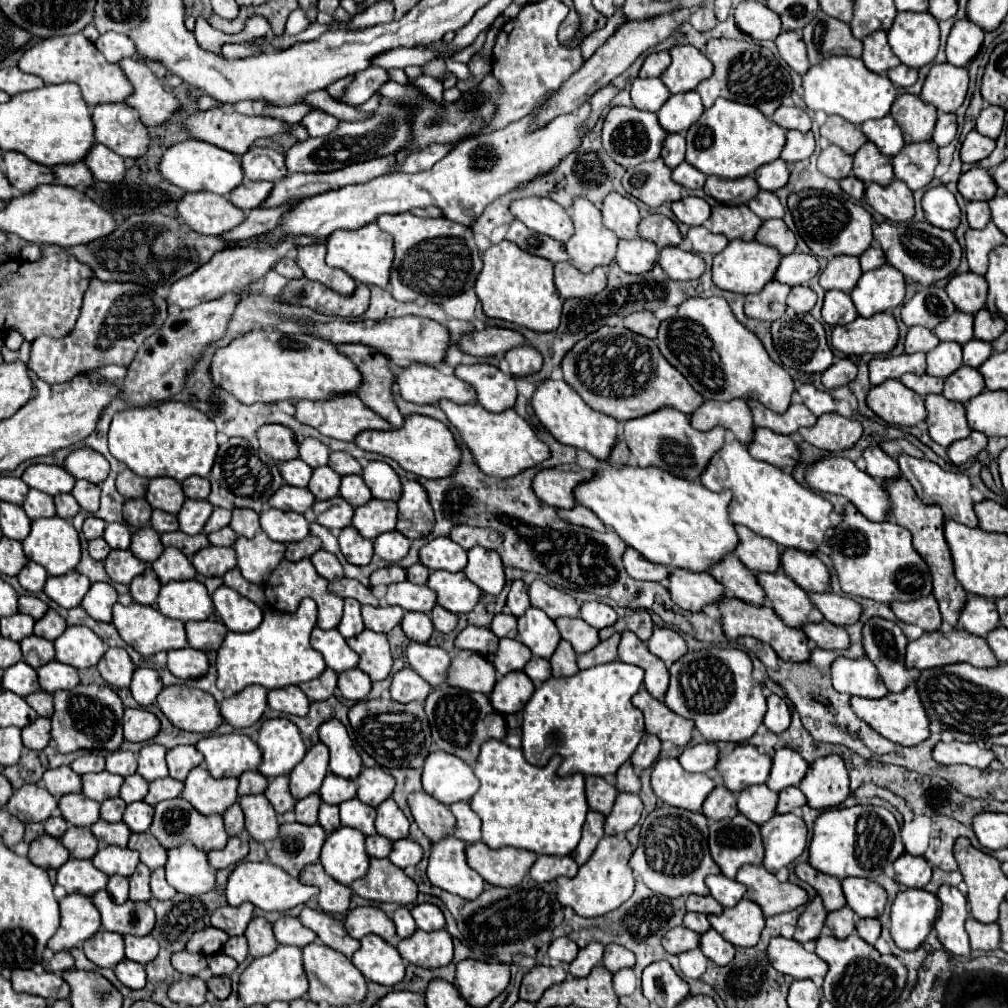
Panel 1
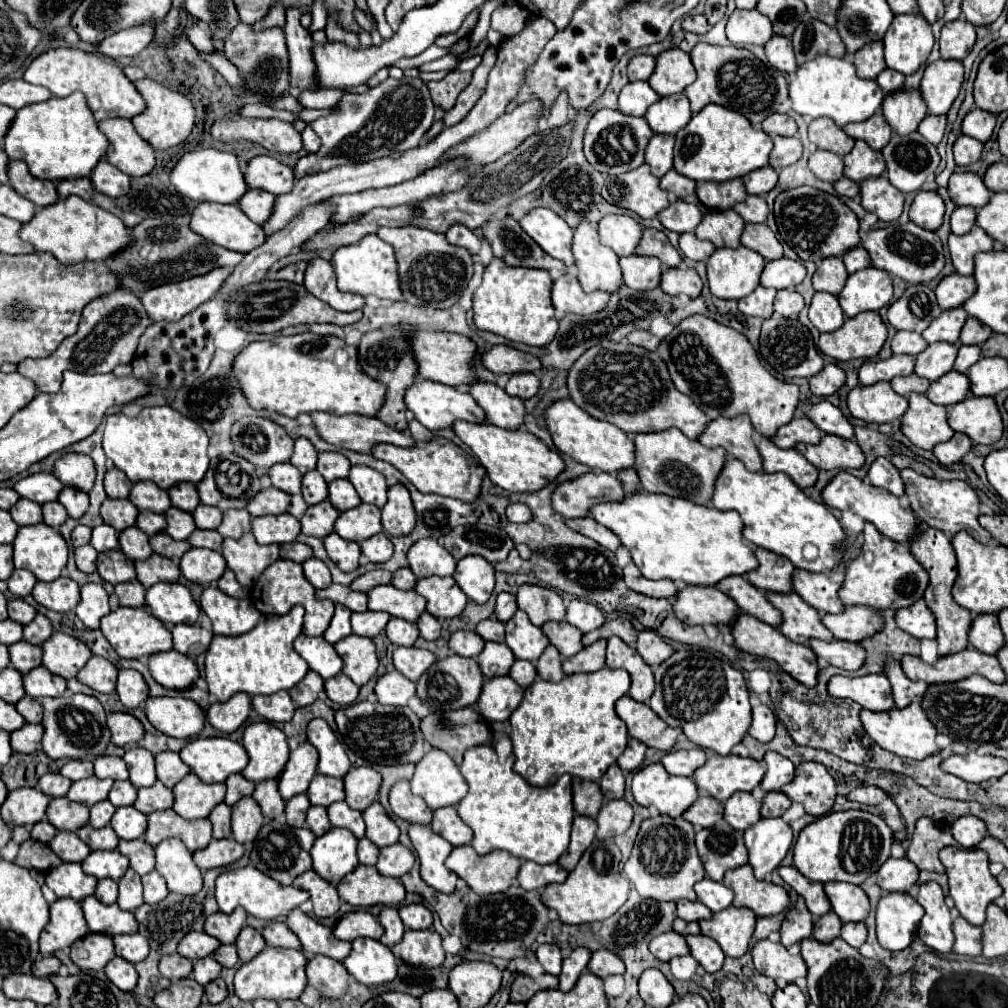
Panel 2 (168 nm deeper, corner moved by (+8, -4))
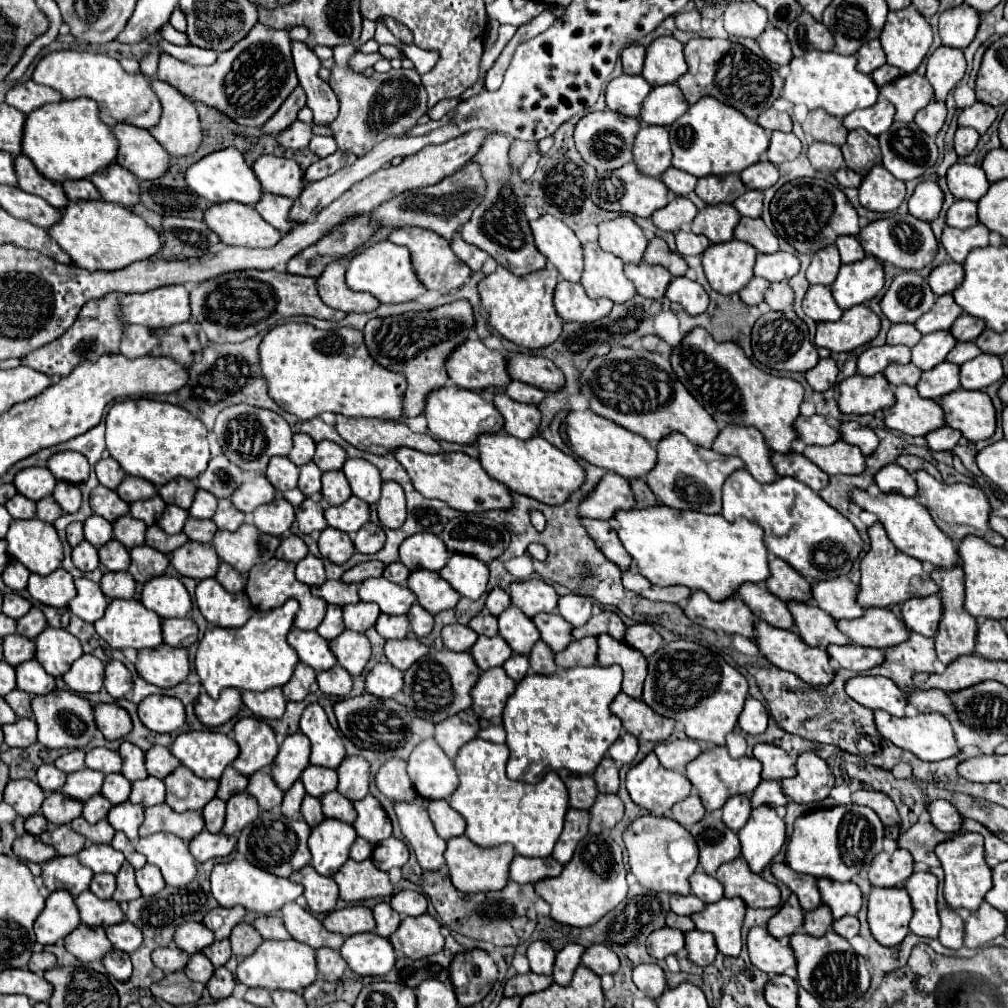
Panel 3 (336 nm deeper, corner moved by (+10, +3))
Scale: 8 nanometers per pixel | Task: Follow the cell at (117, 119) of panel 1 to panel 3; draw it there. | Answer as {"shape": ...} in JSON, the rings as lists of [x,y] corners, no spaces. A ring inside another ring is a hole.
{"shape":[[[114,125],[118,139],[116,163],[134,173],[138,179],[158,179],[166,169],[170,155],[160,147],[160,143],[146,131],[134,125]]]}

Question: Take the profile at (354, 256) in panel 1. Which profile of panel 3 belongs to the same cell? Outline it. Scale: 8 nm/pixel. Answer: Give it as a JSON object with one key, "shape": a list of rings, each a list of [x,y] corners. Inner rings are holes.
{"shape":[[[378,241],[370,247],[366,247],[362,253],[354,255],[348,261],[346,269],[346,285],[352,291],[366,291],[372,293],[380,303],[404,303],[412,301],[426,289],[416,279],[412,265],[410,265],[410,251],[404,247],[398,247],[392,241]]]}

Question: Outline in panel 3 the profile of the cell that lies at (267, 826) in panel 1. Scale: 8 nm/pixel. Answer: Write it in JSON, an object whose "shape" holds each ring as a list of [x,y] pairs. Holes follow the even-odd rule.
{"shape":[[[236,793],[228,799],[226,803],[226,823],[224,823],[224,833],[234,835],[242,831],[246,825],[250,825],[256,817],[260,815],[258,801],[250,793]]]}

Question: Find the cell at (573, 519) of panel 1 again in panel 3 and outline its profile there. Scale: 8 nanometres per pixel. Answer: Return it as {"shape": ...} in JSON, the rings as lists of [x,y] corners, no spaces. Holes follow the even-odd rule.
{"shape":[[[580,519],[580,523],[588,529],[588,535],[596,541],[596,545],[602,549],[602,553],[616,563],[622,571],[630,567],[632,557],[628,555],[628,551],[624,549],[624,545],[620,543],[616,531],[612,529],[612,525],[608,521],[598,521],[598,519]]]}

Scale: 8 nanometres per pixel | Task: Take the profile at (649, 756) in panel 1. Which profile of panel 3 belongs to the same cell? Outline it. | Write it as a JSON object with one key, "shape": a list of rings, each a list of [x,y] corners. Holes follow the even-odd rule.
{"shape":[[[622,731],[620,737],[614,741],[614,745],[608,749],[608,753],[616,763],[632,763],[638,753],[638,739]]]}

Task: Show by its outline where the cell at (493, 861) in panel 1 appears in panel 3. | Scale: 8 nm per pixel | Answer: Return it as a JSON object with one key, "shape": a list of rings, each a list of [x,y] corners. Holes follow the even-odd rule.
{"shape":[[[456,837],[448,841],[448,849],[444,853],[446,865],[450,869],[452,883],[464,891],[464,893],[478,893],[478,891],[498,891],[506,885],[508,881],[508,871],[510,863],[514,859],[514,849],[512,845],[498,845],[492,849],[484,849],[468,841],[468,837]]]}

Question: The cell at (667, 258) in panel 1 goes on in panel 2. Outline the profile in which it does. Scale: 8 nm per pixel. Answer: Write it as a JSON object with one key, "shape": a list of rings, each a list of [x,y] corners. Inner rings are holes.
{"shape":[[[668,268],[662,274],[660,288],[668,296],[686,294],[688,298],[698,298],[700,292],[702,292],[702,280],[696,274],[696,270],[690,270],[690,268]]]}

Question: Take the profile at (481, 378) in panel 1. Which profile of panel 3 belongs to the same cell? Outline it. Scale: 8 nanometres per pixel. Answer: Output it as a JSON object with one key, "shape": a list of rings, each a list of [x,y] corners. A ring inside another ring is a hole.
{"shape":[[[496,393],[494,401],[496,409],[500,411],[504,419],[504,431],[518,437],[518,439],[530,439],[538,433],[540,423],[540,411],[536,405],[526,405],[512,401],[506,393]]]}

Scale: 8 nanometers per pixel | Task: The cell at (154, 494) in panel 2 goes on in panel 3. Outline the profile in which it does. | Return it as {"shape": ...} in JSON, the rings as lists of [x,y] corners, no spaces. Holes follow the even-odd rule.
{"shape":[[[126,477],[120,487],[116,489],[116,493],[128,501],[140,501],[140,499],[150,499],[152,495],[158,495],[158,489],[150,483],[150,481],[142,481],[142,477]]]}

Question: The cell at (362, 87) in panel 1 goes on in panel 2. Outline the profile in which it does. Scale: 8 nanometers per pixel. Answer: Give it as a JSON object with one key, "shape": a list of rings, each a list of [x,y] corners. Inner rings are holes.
{"shape":[[[324,88],[324,92],[300,92],[296,100],[302,108],[332,108],[342,98],[342,90]]]}

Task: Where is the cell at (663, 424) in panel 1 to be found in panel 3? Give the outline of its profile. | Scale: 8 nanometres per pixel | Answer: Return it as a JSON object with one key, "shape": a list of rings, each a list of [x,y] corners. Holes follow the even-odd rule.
{"shape":[[[670,433],[656,441],[658,461],[652,471],[644,477],[656,499],[674,509],[696,509],[702,513],[720,513],[722,509],[722,483],[724,479],[744,467],[738,457],[724,457],[712,449],[690,443],[682,433]]]}

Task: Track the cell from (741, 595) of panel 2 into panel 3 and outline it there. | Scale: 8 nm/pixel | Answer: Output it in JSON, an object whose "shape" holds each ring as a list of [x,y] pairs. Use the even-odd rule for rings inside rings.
{"shape":[[[740,585],[736,595],[752,609],[756,619],[762,619],[780,629],[790,629],[794,625],[786,603],[772,595],[764,585]]]}

